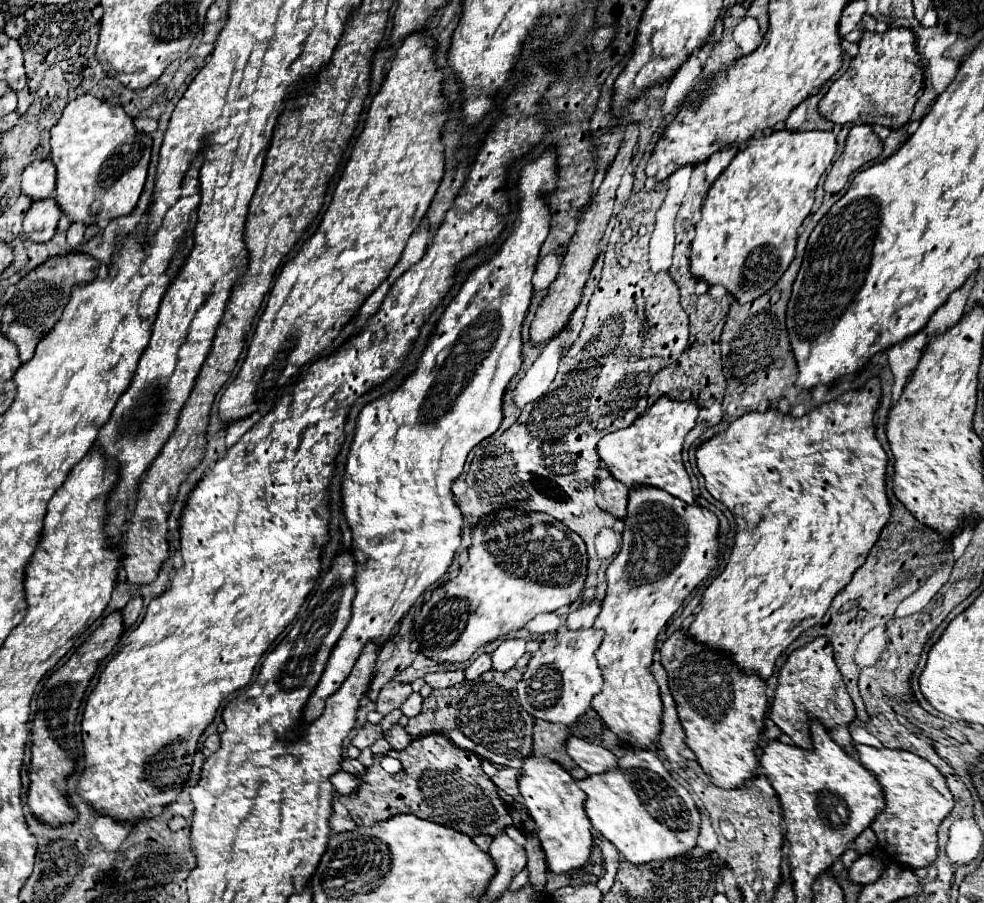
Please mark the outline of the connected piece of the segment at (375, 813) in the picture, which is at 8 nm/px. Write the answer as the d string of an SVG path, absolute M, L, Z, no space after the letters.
M429 733L417 737L407 749L389 751L387 755L401 761L403 769L399 773L385 773L379 765L383 755L373 755L373 765L359 777L361 785L357 793L339 797L355 825L369 827L375 821L391 819L397 813L411 813L475 837L479 833L497 835L511 823L507 805L499 799L493 781L481 769L481 759L471 751L459 749L445 735Z

